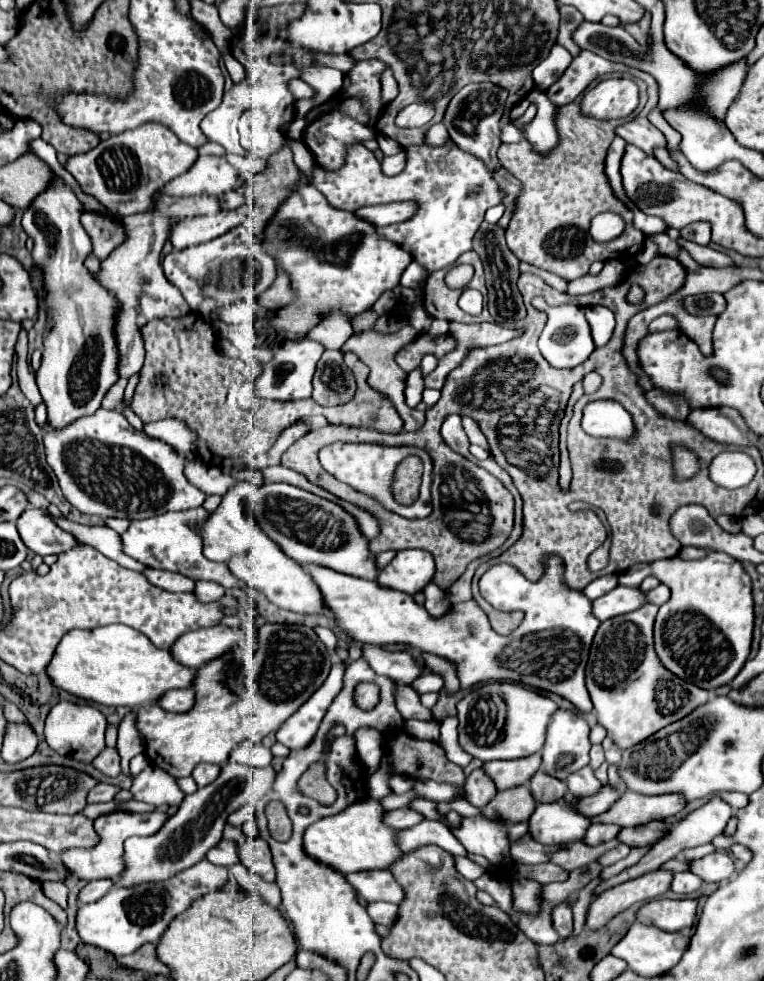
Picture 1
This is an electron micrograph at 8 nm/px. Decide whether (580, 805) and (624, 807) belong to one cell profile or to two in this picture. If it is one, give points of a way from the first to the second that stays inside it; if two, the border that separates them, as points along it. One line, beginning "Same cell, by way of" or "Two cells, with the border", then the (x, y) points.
Two cells, with the border (590, 818), (605, 813), (620, 798), (622, 789)

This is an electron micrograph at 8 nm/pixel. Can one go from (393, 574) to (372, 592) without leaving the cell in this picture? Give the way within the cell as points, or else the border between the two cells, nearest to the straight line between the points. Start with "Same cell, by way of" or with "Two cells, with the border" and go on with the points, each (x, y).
Two cells, with the border (376, 580), (384, 587), (397, 589), (414, 596)

